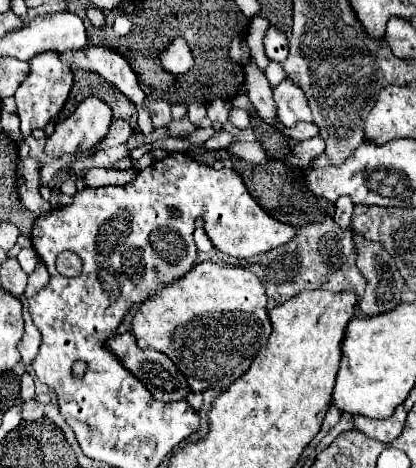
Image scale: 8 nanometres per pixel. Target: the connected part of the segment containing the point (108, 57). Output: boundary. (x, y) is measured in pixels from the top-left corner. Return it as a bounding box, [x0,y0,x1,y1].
[60,46,143,106]

